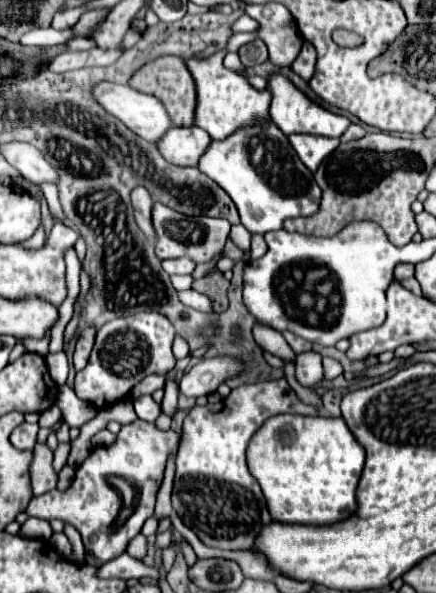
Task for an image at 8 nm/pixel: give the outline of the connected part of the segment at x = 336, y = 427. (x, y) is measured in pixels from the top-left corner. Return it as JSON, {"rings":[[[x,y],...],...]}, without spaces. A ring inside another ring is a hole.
{"rings":[[[277,415],[277,417],[271,417],[265,427],[261,427],[257,431],[257,435],[253,435],[251,443],[249,443],[249,449],[247,449],[247,455],[249,455],[249,471],[251,475],[259,481],[261,489],[263,489],[263,495],[267,499],[267,505],[271,505],[271,517],[273,521],[279,521],[279,523],[301,523],[301,525],[335,525],[339,521],[345,521],[349,519],[351,515],[355,515],[357,511],[357,497],[355,497],[355,489],[357,489],[357,483],[359,483],[359,477],[361,477],[361,471],[363,471],[363,461],[365,461],[365,449],[361,447],[361,443],[353,437],[353,433],[349,431],[347,423],[337,417],[337,419],[327,419],[327,417],[321,417],[321,415]]]}

